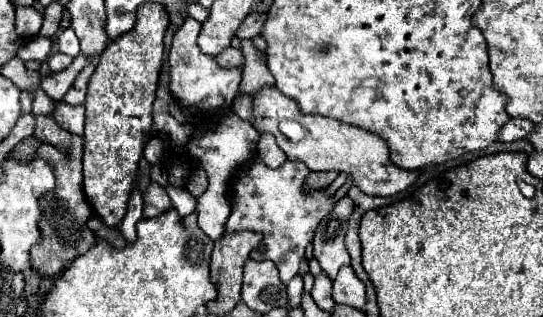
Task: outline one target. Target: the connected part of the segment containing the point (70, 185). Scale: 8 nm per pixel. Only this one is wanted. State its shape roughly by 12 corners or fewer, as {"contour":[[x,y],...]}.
{"contour":[[82,137],[70,157],[48,143],[54,167],[42,199],[32,269],[54,277],[96,243],[82,193]]}

